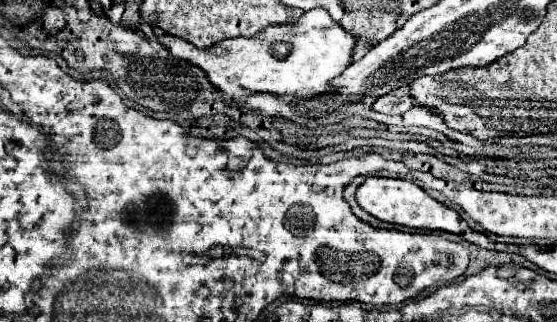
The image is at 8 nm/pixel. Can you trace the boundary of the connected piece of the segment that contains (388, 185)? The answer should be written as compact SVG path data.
M366 178L358 188L360 208L382 222L418 228L418 186L398 178Z

